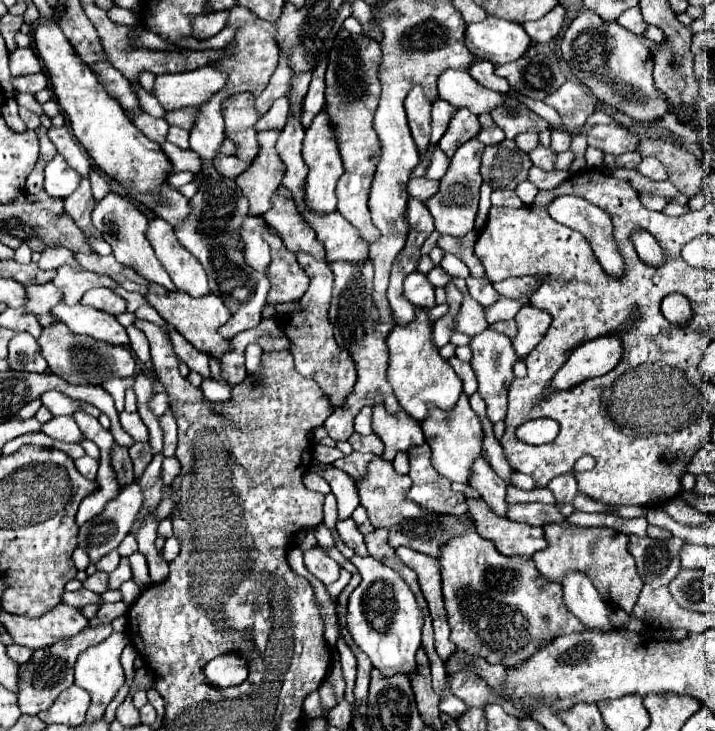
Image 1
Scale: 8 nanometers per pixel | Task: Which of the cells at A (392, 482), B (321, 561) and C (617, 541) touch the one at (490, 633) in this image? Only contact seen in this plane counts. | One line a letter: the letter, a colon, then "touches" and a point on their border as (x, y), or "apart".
A: touches (454, 538)
B: apart
C: touches (541, 573)

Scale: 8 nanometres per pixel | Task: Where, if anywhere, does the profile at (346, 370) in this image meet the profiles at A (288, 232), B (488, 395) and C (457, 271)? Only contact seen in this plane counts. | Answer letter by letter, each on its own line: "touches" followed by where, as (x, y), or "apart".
A: touches (311, 256)
B: apart
C: apart

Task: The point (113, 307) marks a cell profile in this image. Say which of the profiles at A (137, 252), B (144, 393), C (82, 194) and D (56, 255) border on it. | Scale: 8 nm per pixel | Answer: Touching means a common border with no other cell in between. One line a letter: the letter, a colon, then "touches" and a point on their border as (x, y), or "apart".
A: apart
B: apart
C: apart
D: apart

